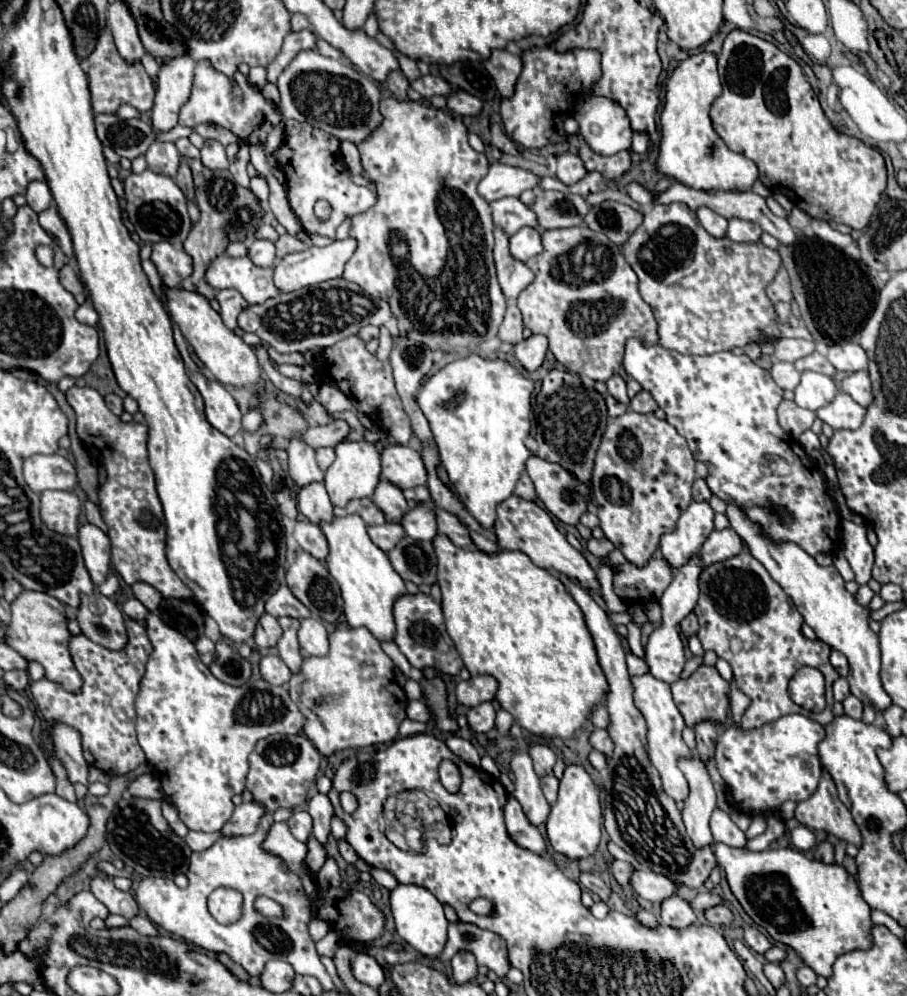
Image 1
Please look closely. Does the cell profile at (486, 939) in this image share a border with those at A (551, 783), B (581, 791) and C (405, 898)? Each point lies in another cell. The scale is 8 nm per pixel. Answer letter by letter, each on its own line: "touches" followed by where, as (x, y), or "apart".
A: apart
B: apart
C: touches (446, 941)

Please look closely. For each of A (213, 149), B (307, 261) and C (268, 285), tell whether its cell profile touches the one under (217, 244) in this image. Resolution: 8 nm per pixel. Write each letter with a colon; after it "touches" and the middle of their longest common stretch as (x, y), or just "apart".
A: touches (208, 167)
B: apart
C: touches (206, 272)

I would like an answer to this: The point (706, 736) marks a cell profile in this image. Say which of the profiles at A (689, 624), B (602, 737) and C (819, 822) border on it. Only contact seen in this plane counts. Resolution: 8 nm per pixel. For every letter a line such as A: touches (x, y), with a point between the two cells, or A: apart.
A: apart
B: apart
C: apart

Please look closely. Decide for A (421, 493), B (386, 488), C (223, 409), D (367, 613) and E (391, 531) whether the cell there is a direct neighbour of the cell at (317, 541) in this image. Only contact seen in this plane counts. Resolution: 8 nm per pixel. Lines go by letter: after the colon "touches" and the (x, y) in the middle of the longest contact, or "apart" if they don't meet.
A: apart
B: apart
C: apart
D: touches (326, 541)
E: apart

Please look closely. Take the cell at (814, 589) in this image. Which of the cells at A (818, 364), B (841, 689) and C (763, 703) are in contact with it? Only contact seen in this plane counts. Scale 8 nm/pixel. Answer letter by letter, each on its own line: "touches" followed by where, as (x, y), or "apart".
A: apart
B: touches (849, 684)
C: touches (777, 583)

